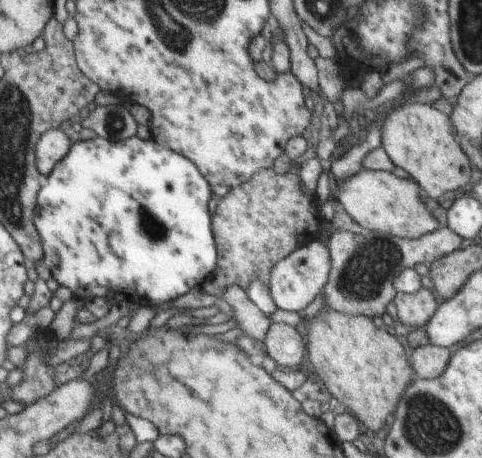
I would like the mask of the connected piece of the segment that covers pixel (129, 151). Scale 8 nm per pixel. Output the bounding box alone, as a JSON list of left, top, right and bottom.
[34,136,219,305]

